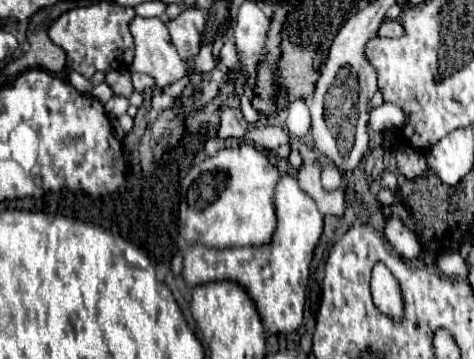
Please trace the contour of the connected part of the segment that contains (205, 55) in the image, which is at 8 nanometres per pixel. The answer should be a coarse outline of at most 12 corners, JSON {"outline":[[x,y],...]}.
{"outline":[[204,45],[196,57],[194,73],[210,73],[212,61],[212,45]]}

